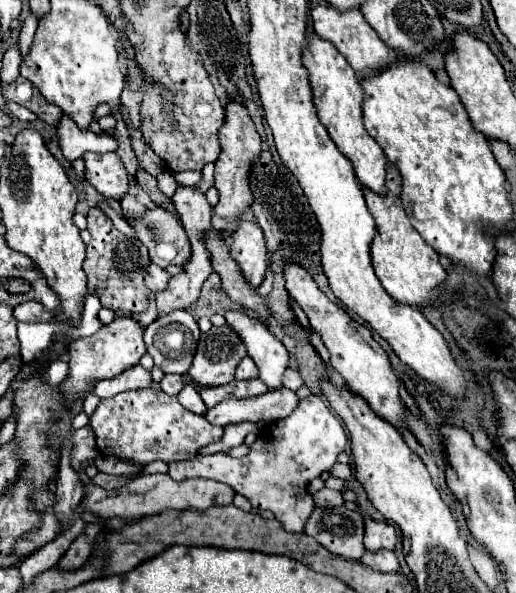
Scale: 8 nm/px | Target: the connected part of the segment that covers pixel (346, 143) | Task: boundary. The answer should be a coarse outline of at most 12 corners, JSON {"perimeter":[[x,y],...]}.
{"perimeter":[[332,43],[302,59],[318,117],[358,181],[384,195],[388,159],[362,125],[364,89]]}

